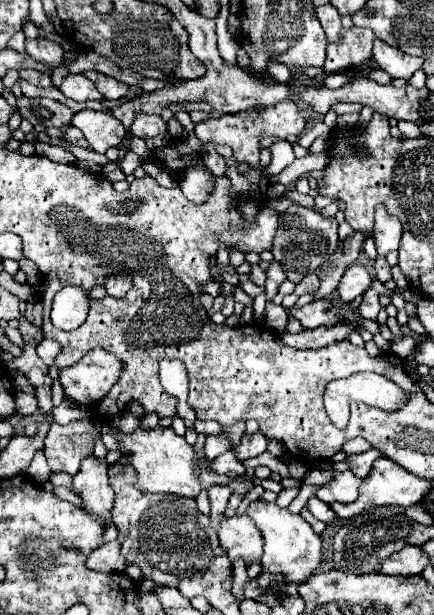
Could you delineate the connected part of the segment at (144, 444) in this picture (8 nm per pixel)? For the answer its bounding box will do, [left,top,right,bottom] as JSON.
[106,424,252,498]

